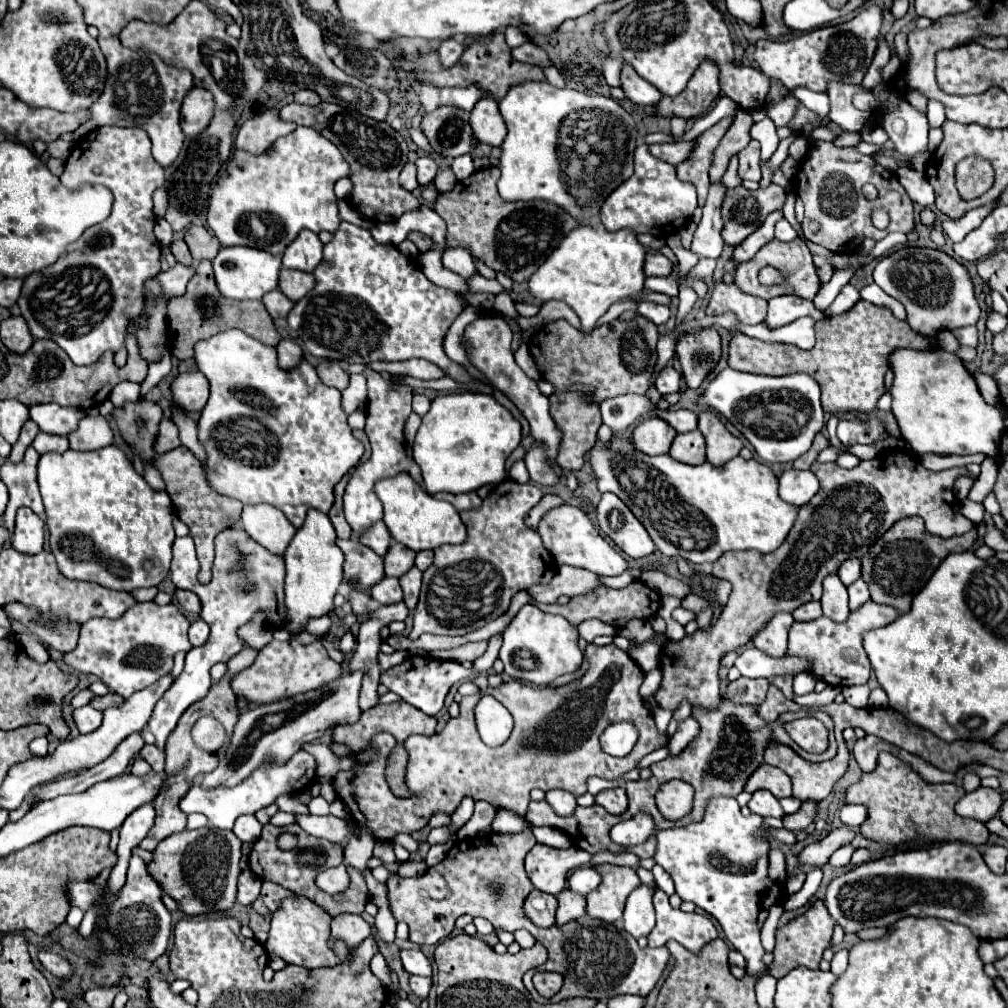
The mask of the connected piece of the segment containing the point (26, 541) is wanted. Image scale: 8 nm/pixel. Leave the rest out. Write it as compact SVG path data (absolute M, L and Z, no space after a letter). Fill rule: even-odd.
M29 508L17 510L17 526L13 534L13 548L23 554L39 554L45 540L45 522Z

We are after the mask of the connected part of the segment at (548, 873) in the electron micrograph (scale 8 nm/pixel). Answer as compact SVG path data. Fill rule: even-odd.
M537 844L529 850L525 858L525 870L537 890L547 894L559 894L559 890L565 888L567 872L571 868L587 866L589 860L591 854L575 846L567 850L559 850L559 848Z

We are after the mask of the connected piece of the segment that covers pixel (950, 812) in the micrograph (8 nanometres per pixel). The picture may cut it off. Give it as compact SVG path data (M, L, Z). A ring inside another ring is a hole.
M889 752L879 754L879 764L873 772L861 776L857 784L847 790L849 804L865 804L869 808L869 818L861 824L861 834L879 844L899 844L909 838L927 836L941 842L963 840L969 844L983 846L989 838L989 830L983 822L961 818L955 814L955 802L965 794L961 786L955 784L929 784L911 766L901 762Z

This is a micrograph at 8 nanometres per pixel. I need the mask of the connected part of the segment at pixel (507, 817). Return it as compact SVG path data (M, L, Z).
M499 810L495 814L495 820L493 820L491 828L493 828L493 832L501 832L501 834L517 834L517 832L523 832L527 828L533 830L533 832L537 832L537 828L535 826L531 828L525 818L517 816L513 812L507 812L507 810Z

